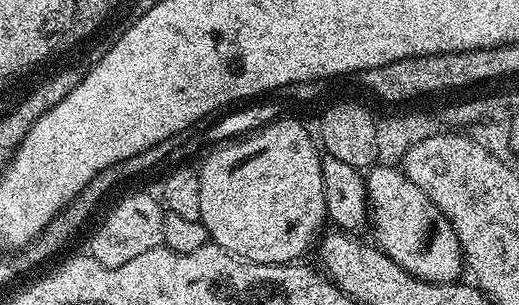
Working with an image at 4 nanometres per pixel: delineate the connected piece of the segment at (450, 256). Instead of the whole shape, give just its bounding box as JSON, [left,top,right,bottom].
[365,165,464,285]

